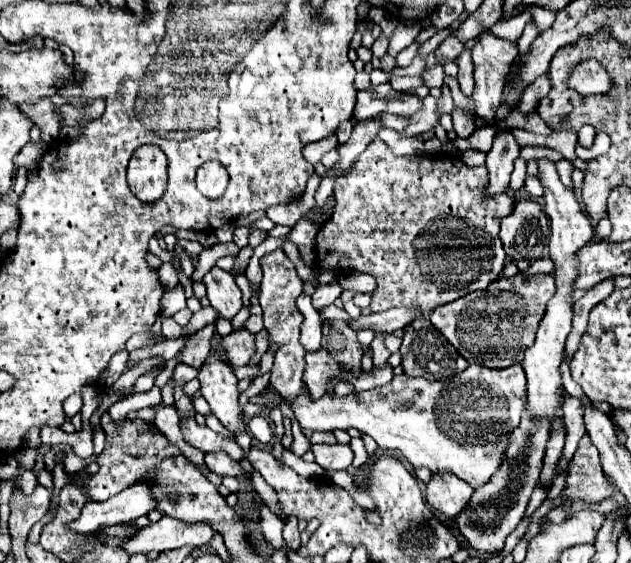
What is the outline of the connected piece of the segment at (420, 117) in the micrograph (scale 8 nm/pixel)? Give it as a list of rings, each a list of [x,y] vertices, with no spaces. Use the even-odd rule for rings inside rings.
[[[424,97],[422,99],[422,107],[410,117],[410,125],[402,131],[404,137],[418,137],[424,135],[426,131],[430,131],[440,119],[438,113],[438,99],[436,97]]]

